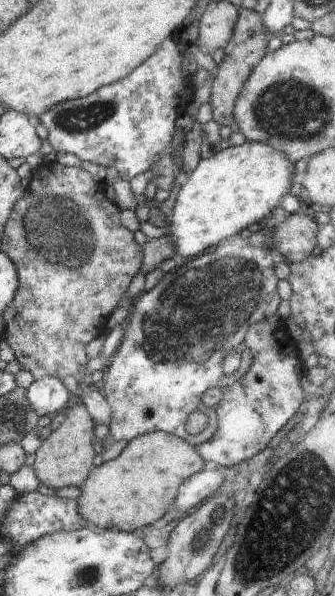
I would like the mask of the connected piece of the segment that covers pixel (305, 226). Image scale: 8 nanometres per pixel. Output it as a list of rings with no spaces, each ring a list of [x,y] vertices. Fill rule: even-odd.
[[[288,213],[286,219],[270,231],[278,239],[274,249],[282,253],[289,264],[304,261],[316,247],[319,227],[310,215]]]

